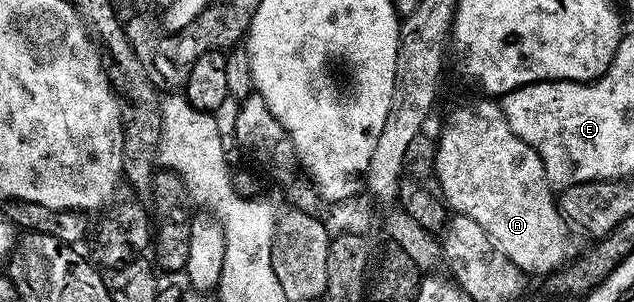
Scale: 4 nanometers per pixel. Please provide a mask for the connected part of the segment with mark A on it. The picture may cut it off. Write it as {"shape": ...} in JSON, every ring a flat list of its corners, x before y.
{"shape":[[478,97,475,103,462,103,450,111,442,136,437,136,436,183,442,186,440,195,451,212,467,215,488,233,490,240,497,245,523,273,535,271,538,277,545,277,558,270,571,258,575,250,570,240,570,227,556,198,552,180,546,174,546,167,538,151,527,145,508,125,506,114,493,98]]}

